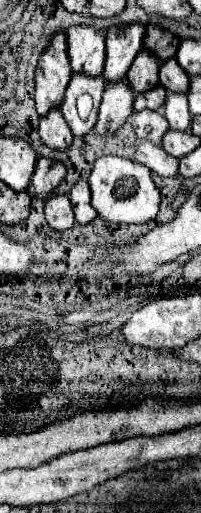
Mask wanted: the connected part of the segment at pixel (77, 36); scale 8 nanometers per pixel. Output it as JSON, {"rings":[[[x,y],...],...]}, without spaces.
{"rings":[[[91,26],[67,30],[67,56],[75,74],[101,76],[105,60],[105,34]]]}

